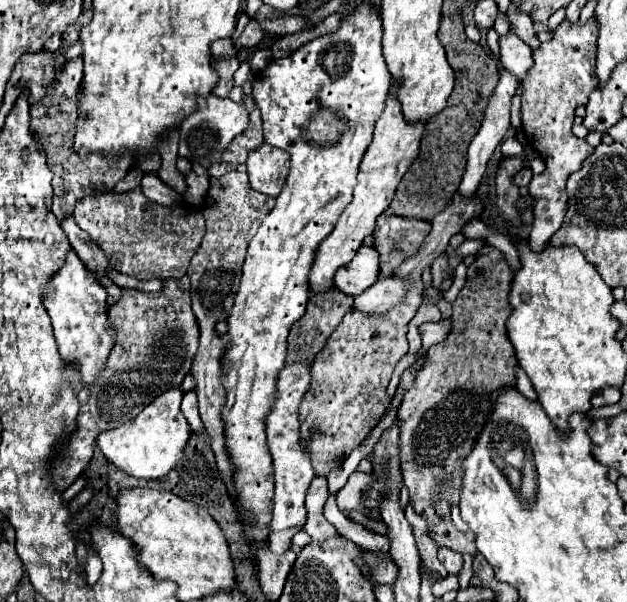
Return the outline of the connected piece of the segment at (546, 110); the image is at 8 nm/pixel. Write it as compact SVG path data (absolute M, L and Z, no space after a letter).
M590 20L586 26L570 26L568 22L562 22L552 32L552 36L552 42L542 44L532 52L534 66L522 80L522 130L528 144L546 162L546 170L542 174L536 174L528 186L528 192L534 198L534 222L530 232L532 250L542 250L552 234L562 226L562 218L566 214L566 180L582 166L582 160L588 158L590 152L594 152L594 148L584 139L572 134L572 124L576 106L586 104L590 92L598 86L594 74L598 24L596 20Z

